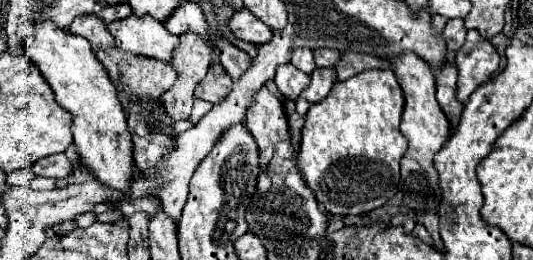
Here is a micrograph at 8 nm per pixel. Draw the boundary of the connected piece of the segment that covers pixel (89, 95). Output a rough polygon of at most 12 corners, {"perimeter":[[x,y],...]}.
{"perimeter":[[44,19],[24,41],[74,115],[82,165],[132,201],[134,145],[90,43]]}

